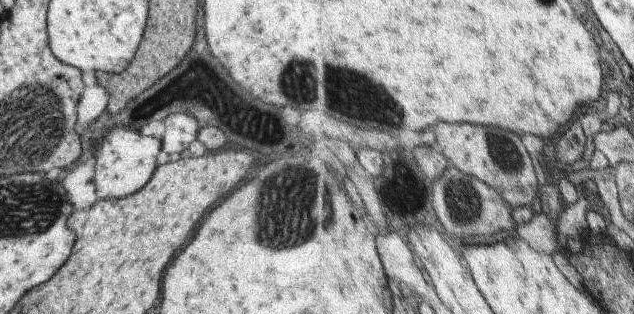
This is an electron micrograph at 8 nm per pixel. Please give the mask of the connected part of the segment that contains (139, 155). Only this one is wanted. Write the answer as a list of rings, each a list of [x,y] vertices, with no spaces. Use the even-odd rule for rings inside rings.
[[[138,127],[112,129],[104,137],[96,155],[92,159],[93,176],[92,183],[98,199],[116,199],[126,197],[134,191],[138,191],[153,174],[156,168],[155,159],[161,149],[161,143],[152,137],[140,137]]]

